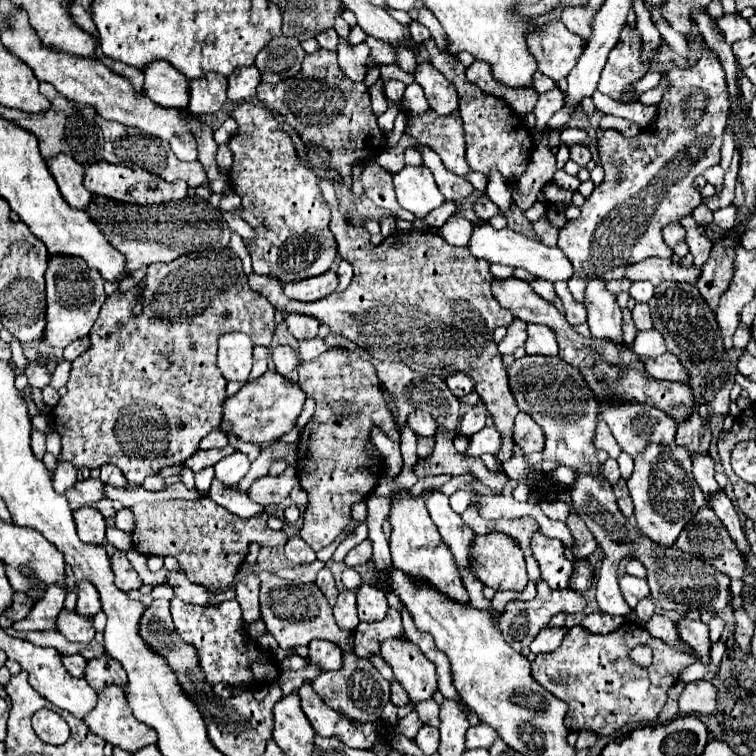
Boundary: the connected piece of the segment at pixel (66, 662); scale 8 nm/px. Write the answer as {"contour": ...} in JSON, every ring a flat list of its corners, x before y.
{"contour":[[73,654,73,656,63,656,63,666,67,668,67,672,75,678,83,678,85,676,85,666,87,660,81,654]]}

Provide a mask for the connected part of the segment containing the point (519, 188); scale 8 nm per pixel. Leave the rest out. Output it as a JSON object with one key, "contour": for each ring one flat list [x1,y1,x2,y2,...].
{"contour":[[545,132,545,140,539,142,535,152,531,154,531,162,523,176,513,186,513,202,519,210,529,210,537,202,537,194,541,188,553,180,555,174,555,154,547,148,549,132]]}

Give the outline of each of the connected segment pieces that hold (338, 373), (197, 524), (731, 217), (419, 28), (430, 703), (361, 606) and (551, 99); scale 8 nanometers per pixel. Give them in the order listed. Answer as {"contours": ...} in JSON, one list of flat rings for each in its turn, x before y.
{"contours":[[[333,348,311,362,299,364,299,388,315,398,317,410,301,430,297,450,297,476,309,494,303,528,299,536,315,550,329,546,351,522,351,504,367,500,379,480,379,460,363,448,371,440,371,428,381,428,391,440,399,442,399,428,383,400,375,366,347,348]],[[201,498,197,502,167,500,155,504,135,504,131,512,135,516,135,530,131,538,137,552,143,556,173,556,193,584,201,584,213,594,225,592,233,584,251,542,274,548,289,540,283,530,269,530,267,512,259,512,249,520,243,520,209,498]],[[727,206,727,208,719,208,715,212,715,224,721,230,731,230,735,226,735,208]],[[413,20,413,22,409,24,409,32,411,32,413,40,419,42,419,44,421,44,425,38,429,38,429,30,427,30,423,24,419,24,417,20]],[[425,700,423,704,415,704,415,712,419,714,423,724,439,728,439,706,435,704,435,700]],[[361,584,355,592,357,596,357,612,359,612,359,620,363,622,377,622,383,620,383,616,387,614,387,596,381,588,371,586,371,584]],[[559,88,539,94,537,106,535,106,535,110,533,110,533,114,535,114,535,118,537,118,537,128,543,128,543,126,549,122,549,118,551,118,559,108,563,108,563,92,561,92]]]}

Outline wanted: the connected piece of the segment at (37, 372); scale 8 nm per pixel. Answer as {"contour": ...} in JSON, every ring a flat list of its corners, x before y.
{"contour":[[35,360,27,362,27,366,25,366,25,374,27,374,27,378,29,378,29,384,35,386,35,388,43,388,43,386,47,386,49,380,51,380,49,370,47,370,43,364,35,362]]}

